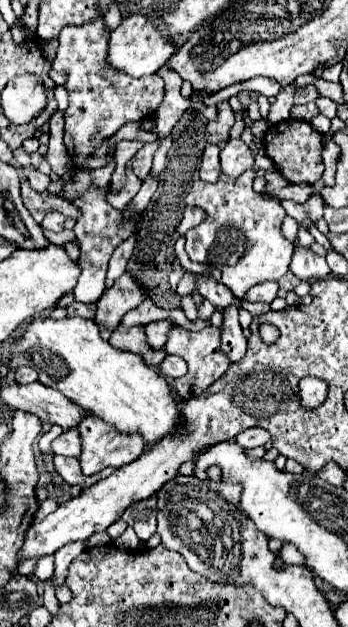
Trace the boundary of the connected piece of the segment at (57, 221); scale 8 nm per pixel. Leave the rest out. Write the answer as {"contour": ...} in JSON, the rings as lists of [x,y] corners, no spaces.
{"contour":[[[50,211],[46,217],[44,217],[44,221],[42,221],[42,227],[44,229],[48,229],[48,231],[54,231],[54,233],[58,233],[58,231],[62,231],[64,229],[64,215],[60,215],[58,211]]]}

